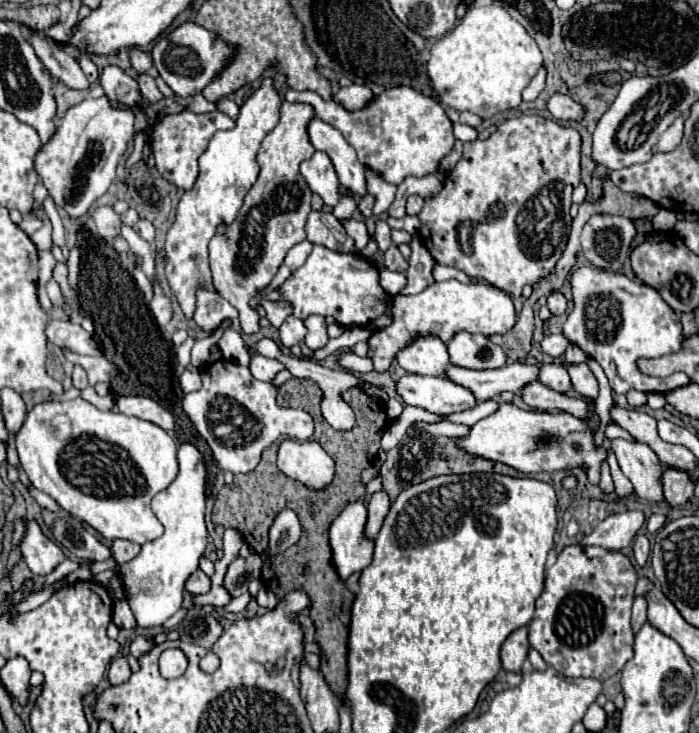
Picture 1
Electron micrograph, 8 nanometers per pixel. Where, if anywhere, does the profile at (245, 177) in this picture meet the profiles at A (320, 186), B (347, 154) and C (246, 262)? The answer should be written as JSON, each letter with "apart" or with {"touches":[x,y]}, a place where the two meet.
{"A":"apart","B":"apart","C":{"touches":[242,200]}}

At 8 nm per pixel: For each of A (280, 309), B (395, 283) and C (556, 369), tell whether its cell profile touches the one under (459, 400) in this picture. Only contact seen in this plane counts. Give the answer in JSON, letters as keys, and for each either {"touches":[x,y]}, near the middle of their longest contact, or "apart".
{"A":"apart","B":"apart","C":"apart"}

